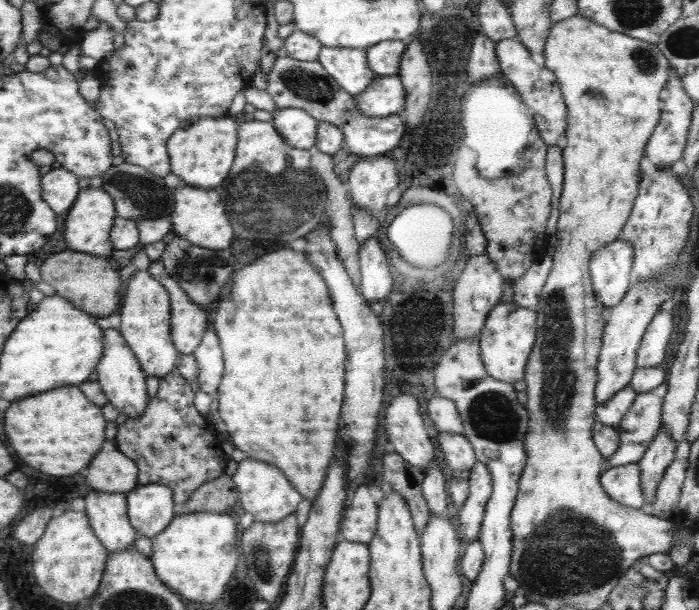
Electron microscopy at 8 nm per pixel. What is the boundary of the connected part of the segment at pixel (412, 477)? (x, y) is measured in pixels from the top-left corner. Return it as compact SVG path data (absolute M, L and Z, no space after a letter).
M386 451L383 458L382 480L385 487L402 494L418 534L424 531L430 517L430 510L422 495L424 479L424 469L410 465L396 451L392 453Z

